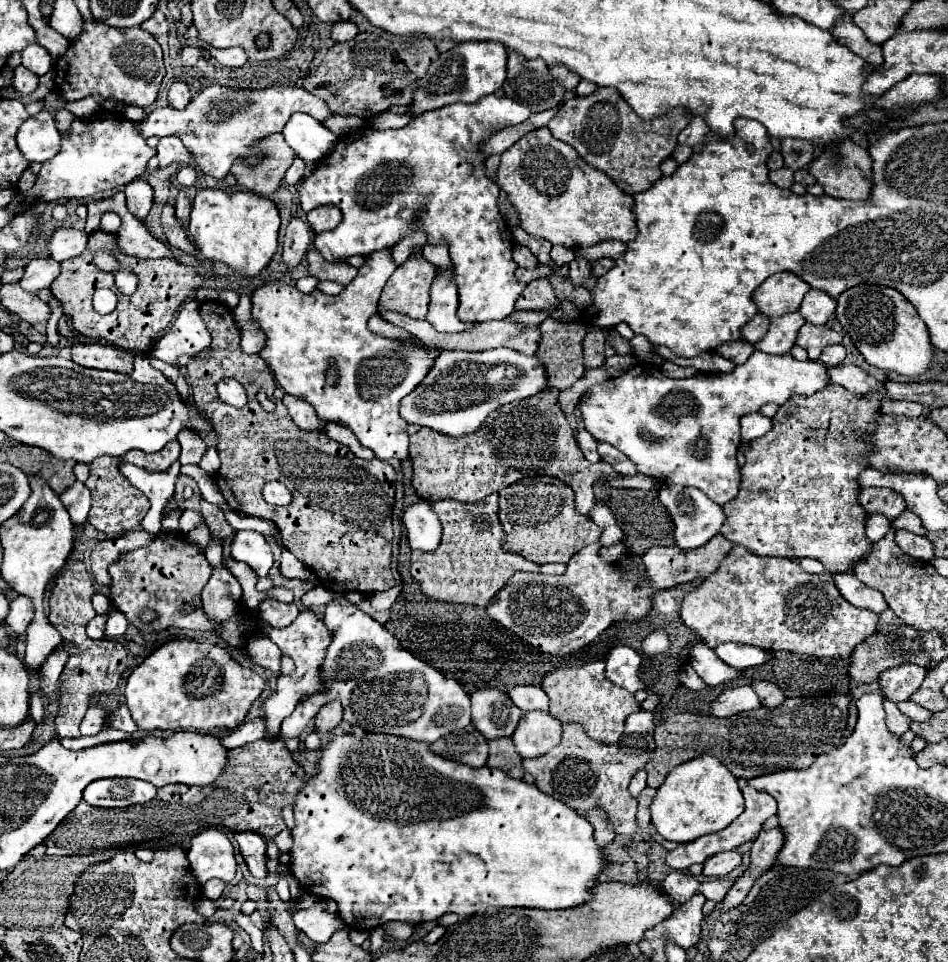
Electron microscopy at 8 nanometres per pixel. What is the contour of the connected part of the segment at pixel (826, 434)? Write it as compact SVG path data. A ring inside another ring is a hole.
M830 384L830 388L824 388L822 392L816 392L814 396L794 396L790 398L786 404L780 406L780 410L776 412L776 416L772 418L774 426L768 434L748 442L748 452L746 452L746 464L742 466L742 486L740 486L740 492L736 496L736 500L730 500L726 506L724 506L724 514L726 514L726 520L720 528L720 534L724 534L726 540L730 540L732 544L740 544L740 546L746 546L750 552L754 554L760 554L760 556L784 556L784 558L814 558L814 560L820 560L826 568L826 572L830 574L844 574L844 572L850 572L858 560L864 560L870 550L872 550L872 542L866 538L864 534L864 524L866 524L866 512L862 510L862 506L858 504L858 474L862 470L866 470L866 454L870 452L870 444L864 442L864 436L874 430L874 424L876 424L876 416L878 416L878 410L882 406L882 398L880 394L876 392L870 392L866 396L856 396L852 392L848 392L846 388L842 386L836 386L836 384Z

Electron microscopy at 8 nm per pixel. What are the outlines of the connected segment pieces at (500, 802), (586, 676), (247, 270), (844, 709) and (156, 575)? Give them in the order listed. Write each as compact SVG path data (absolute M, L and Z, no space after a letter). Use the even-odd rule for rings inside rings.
M372 732L366 734L364 738L356 738L352 734L334 736L334 740L326 742L318 750L318 754L320 754L320 760L316 764L318 772L298 792L298 800L294 804L296 826L290 830L294 840L288 852L290 870L304 892L326 900L334 900L338 904L338 916L352 930L372 930L390 920L416 926L422 922L434 922L450 912L458 916L472 916L484 912L486 908L540 908L540 910L574 908L590 898L590 882L596 880L606 866L606 860L598 856L600 848L594 842L592 824L584 816L580 816L560 800L544 794L534 784L510 778L504 770L488 766L472 768L434 754L430 750L430 744L426 742Z
M588 662L582 666L558 666L544 678L544 692L550 698L550 714L554 714L560 722L578 722L586 728L586 734L594 740L602 740L606 744L618 742L624 732L624 720L640 710L640 704L634 700L634 694L616 686L606 678L604 662Z
M198 190L190 214L190 236L202 258L220 260L242 278L256 278L276 252L280 216L274 202L238 190Z
M852 694L788 698L782 708L770 710L760 706L726 720L714 720L714 716L700 716L690 712L674 714L654 730L656 750L644 766L648 772L648 786L658 788L672 768L702 754L720 758L736 778L746 780L778 770L806 768L814 762L816 756L842 744L850 700Z
M160 532L148 546L136 548L132 552L126 552L120 556L118 562L110 564L108 574L112 578L112 584L108 588L112 606L120 610L132 626L136 626L142 632L162 632L168 626L176 628L188 628L188 630L204 630L204 632L214 632L218 634L226 644L240 648L242 654L246 654L248 640L258 636L260 620L252 616L250 610L244 610L240 604L240 612L226 620L226 622L210 622L206 612L200 606L200 592L210 580L212 566L208 564L204 552L192 544L186 542L186 536L182 532ZM194 602L196 610L194 614L184 614L182 604ZM144 608L152 608L158 612L158 620L152 624L142 624L140 622L140 612Z

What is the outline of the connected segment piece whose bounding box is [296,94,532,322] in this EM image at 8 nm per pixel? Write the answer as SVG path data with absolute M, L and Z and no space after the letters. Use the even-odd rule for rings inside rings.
M494 94L474 102L474 104L450 104L450 106L444 106L444 108L438 108L438 110L430 110L430 112L424 112L420 116L416 116L408 126L404 128L398 128L398 130L372 130L372 128L364 128L364 130L358 130L354 134L348 134L348 136L342 136L338 140L338 146L334 148L334 152L330 152L324 160L320 160L316 164L316 180L310 180L306 178L304 182L296 184L296 190L300 194L300 206L302 208L316 208L316 206L322 206L322 204L334 204L342 212L342 222L334 228L334 230L328 230L328 232L322 232L322 234L316 234L314 237L314 246L330 262L344 262L346 258L354 256L354 254L370 254L370 252L376 252L376 250L382 250L382 248L392 248L394 244L398 244L402 238L410 236L414 230L418 228L424 228L428 232L428 242L432 244L440 244L440 242L448 242L450 244L450 258L454 262L454 280L458 284L458 294L460 294L460 308L458 308L458 316L460 320L466 320L466 322L486 322L486 320L500 320L500 318L506 318L514 312L514 304L518 300L518 296L522 294L522 290L526 288L524 284L520 284L514 276L518 264L512 260L512 232L510 232L510 226L506 224L506 220L502 220L500 212L498 212L498 206L496 206L496 198L500 194L500 188L486 178L484 174L484 162L486 162L486 156L480 152L480 142L490 138L492 134L496 134L496 126L502 128L502 124L506 126L512 126L512 124L522 124L530 118L530 108L526 108L524 104L504 96L504 98L498 98ZM414 214L420 214L418 222L414 222Z

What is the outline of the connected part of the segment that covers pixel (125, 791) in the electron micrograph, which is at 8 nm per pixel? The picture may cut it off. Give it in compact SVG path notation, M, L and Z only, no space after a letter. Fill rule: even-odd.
M114 778L114 780L96 780L86 786L84 800L90 806L98 808L124 808L132 804L146 804L154 798L156 788L144 780L132 778Z

